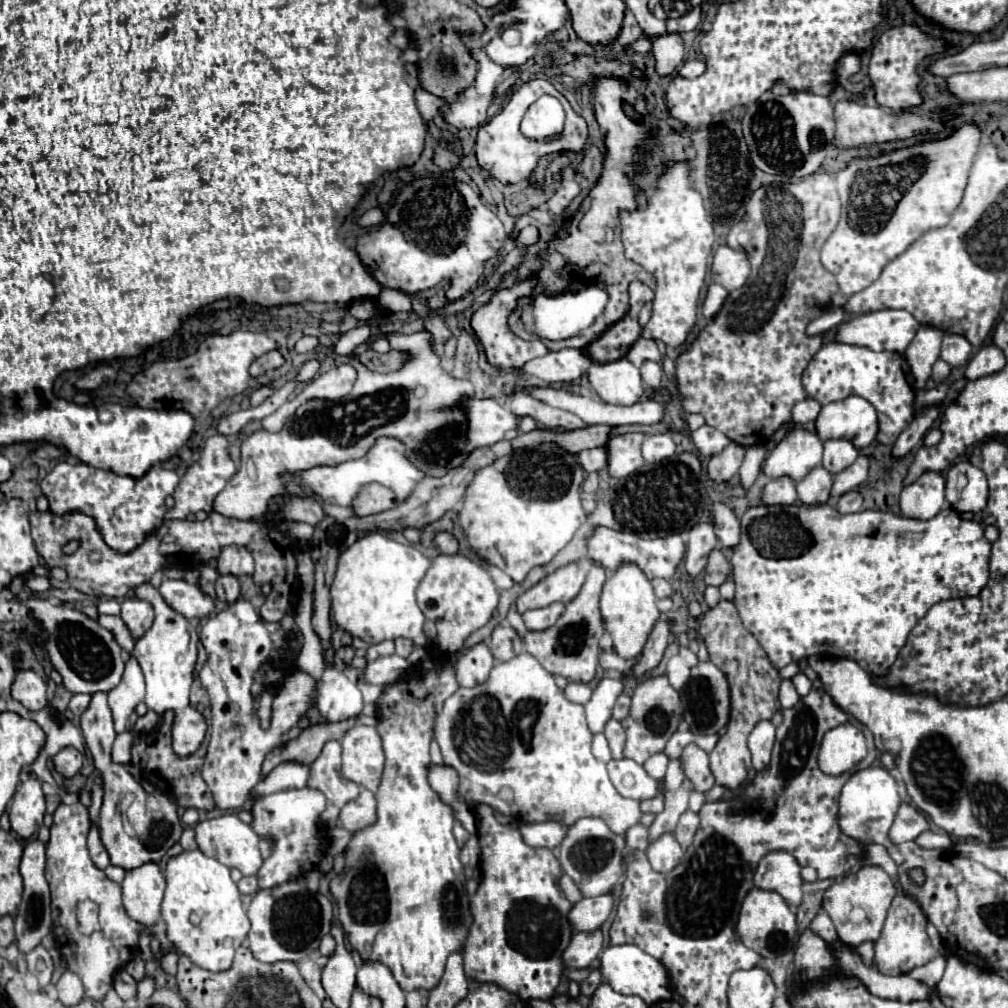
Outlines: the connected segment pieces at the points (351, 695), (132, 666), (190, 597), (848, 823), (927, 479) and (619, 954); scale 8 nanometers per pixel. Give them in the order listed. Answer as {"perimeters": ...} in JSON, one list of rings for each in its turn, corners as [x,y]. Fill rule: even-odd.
{"perimeters":[[[[325,662],[317,708],[329,722],[341,722],[351,716],[359,716],[363,710],[361,690],[343,672]]],[[[131,656],[125,664],[125,672],[123,672],[119,686],[115,686],[115,690],[109,692],[109,706],[113,710],[113,716],[117,716],[115,718],[117,732],[127,730],[127,720],[129,720],[131,712],[135,710],[135,706],[143,700],[143,696],[145,696],[143,672],[141,672],[137,660]]],[[[165,580],[159,586],[159,592],[163,600],[185,618],[203,618],[213,610],[213,600],[209,596],[203,596],[197,586],[185,580]]],[[[869,766],[851,774],[845,782],[839,798],[839,826],[843,834],[855,838],[861,844],[891,844],[887,832],[893,824],[893,818],[901,806],[897,778],[883,766]]],[[[925,472],[917,482],[903,488],[899,506],[905,518],[927,520],[939,514],[945,504],[945,480],[937,472]]],[[[621,944],[621,946],[609,946],[601,954],[601,974],[609,986],[619,994],[633,994],[643,998],[647,1004],[655,1004],[659,1000],[671,998],[671,976],[667,968],[651,958],[647,952],[643,952],[635,944]]]]}

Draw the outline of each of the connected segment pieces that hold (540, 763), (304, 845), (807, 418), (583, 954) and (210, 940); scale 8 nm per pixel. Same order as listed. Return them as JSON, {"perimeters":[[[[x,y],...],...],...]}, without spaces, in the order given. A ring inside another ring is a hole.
{"perimeters":[[[[527,652],[507,660],[507,662],[501,662],[501,664],[495,664],[487,682],[479,684],[479,686],[473,686],[473,688],[459,688],[451,698],[445,700],[445,706],[441,710],[441,714],[437,716],[437,722],[435,722],[435,738],[441,746],[441,754],[443,754],[443,762],[453,766],[459,776],[461,776],[461,786],[459,786],[459,794],[463,796],[463,800],[471,806],[471,802],[483,802],[483,804],[489,804],[495,812],[501,812],[505,816],[511,816],[513,820],[517,822],[547,822],[547,820],[553,820],[553,822],[559,822],[563,826],[571,826],[575,820],[579,818],[585,818],[585,816],[597,816],[597,818],[603,818],[607,822],[607,826],[615,832],[615,834],[625,834],[631,826],[639,824],[641,822],[641,808],[639,808],[639,802],[637,800],[629,800],[629,798],[623,798],[615,786],[611,784],[609,780],[609,774],[607,774],[607,768],[603,762],[599,762],[593,752],[591,752],[591,740],[593,740],[593,734],[587,726],[587,720],[585,720],[585,714],[583,714],[583,706],[581,704],[573,704],[565,698],[563,690],[555,684],[553,676]]],[[[311,788],[269,794],[253,804],[251,828],[257,832],[259,838],[267,838],[273,844],[271,856],[263,862],[263,866],[257,872],[259,888],[279,886],[291,878],[299,878],[303,872],[319,868],[319,862],[323,860],[323,854],[327,854],[329,844],[327,830],[323,822],[319,822],[323,810],[325,810],[323,792]]],[[[805,398],[803,402],[797,402],[791,410],[791,422],[795,426],[801,426],[801,424],[807,424],[807,422],[813,422],[817,418],[821,410],[821,404],[817,400],[811,400],[811,398]]],[[[601,930],[593,932],[575,932],[571,944],[563,952],[563,960],[567,968],[587,968],[597,960],[603,948],[603,934]]],[[[193,850],[193,852],[181,852],[179,856],[171,858],[165,866],[165,878],[167,878],[167,886],[161,904],[161,918],[167,926],[167,938],[173,942],[173,946],[179,952],[189,956],[193,964],[211,972],[229,970],[233,964],[235,950],[243,944],[245,934],[249,932],[249,918],[241,904],[241,894],[237,890],[237,884],[229,876],[229,868],[215,858],[205,856],[201,850]],[[193,916],[197,916],[199,922],[193,922]]]]}

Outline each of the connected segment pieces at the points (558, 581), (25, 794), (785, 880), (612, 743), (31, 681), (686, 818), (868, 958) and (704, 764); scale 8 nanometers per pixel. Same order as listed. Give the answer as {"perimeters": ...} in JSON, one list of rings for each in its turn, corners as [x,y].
{"perimeters":[[[[577,562],[567,564],[565,568],[559,568],[557,572],[549,574],[547,578],[537,582],[533,588],[529,588],[523,596],[519,596],[517,612],[523,614],[533,608],[549,606],[553,602],[563,602],[563,604],[571,602],[579,594],[585,582],[585,576],[587,576],[585,568]]],[[[29,776],[17,786],[17,792],[11,800],[9,820],[11,830],[19,840],[31,838],[43,824],[45,816],[45,796],[41,792],[41,782],[35,776]]],[[[775,850],[759,862],[759,868],[755,872],[755,886],[759,886],[761,890],[775,890],[789,906],[799,906],[803,886],[799,872],[801,866],[791,854]]],[[[609,720],[605,726],[605,736],[609,740],[609,748],[613,752],[613,758],[621,758],[623,748],[625,748],[625,730],[623,730],[621,722]]],[[[19,670],[11,688],[13,698],[19,700],[27,710],[43,710],[49,706],[45,680],[33,670]]],[[[685,812],[681,818],[679,818],[679,824],[677,824],[677,828],[675,828],[675,840],[683,846],[683,848],[687,848],[691,842],[693,842],[693,836],[695,836],[695,832],[697,832],[697,828],[699,828],[699,816],[695,814],[695,812]]],[[[863,942],[861,946],[855,948],[855,952],[863,958],[865,966],[873,966],[873,944],[871,942]]],[[[689,744],[681,754],[681,762],[683,762],[683,774],[687,774],[687,780],[693,784],[697,792],[705,794],[713,788],[715,778],[709,770],[707,752],[703,752],[697,744]]]]}

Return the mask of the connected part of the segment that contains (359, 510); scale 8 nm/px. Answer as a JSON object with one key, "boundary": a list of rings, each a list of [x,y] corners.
{"boundary":[[[379,484],[363,486],[363,490],[359,490],[359,494],[351,502],[351,510],[355,516],[379,514],[379,512],[395,508],[395,506],[397,506],[395,492],[387,490],[387,486],[379,486]]]}

